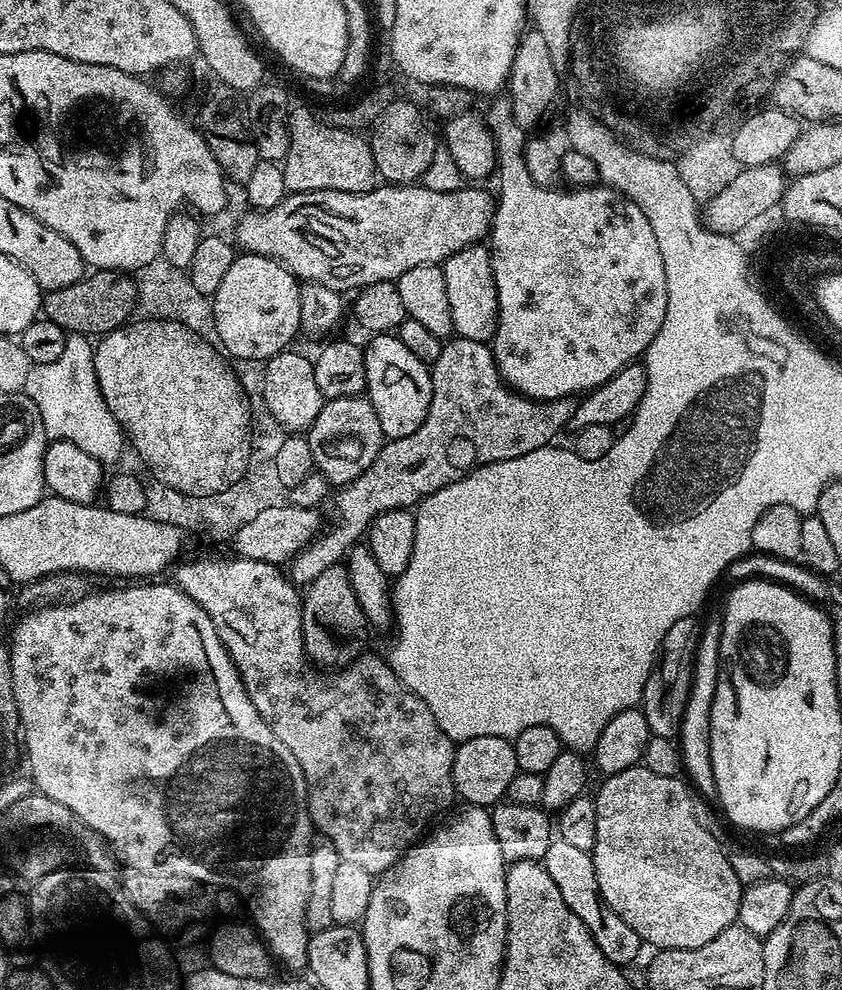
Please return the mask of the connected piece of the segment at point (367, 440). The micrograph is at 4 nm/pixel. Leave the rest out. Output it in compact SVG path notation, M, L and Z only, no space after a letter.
M364 394L324 400L306 435L315 469L326 477L329 485L336 488L344 487L358 478L362 470L373 464L386 443L382 425L378 423L378 414L374 414L374 406Z

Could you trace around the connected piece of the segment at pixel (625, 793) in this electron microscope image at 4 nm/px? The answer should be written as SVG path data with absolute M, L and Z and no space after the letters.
M643 766L622 770L622 774L603 777L599 782L601 783L600 789L594 792L596 813L598 814L598 822L596 823L598 838L594 838L591 854L594 862L594 874L598 874L598 890L606 902L606 906L610 906L610 910L614 910L614 914L618 914L618 918L622 918L622 922L626 922L626 926L630 926L630 930L634 930L634 934L638 934L645 945L653 944L653 949L656 950L706 946L706 942L718 938L718 934L722 934L722 930L737 923L736 915L740 905L742 885L734 874L734 866L729 853L727 851L724 853L723 847L725 845L716 840L714 835L710 834L710 831L706 830L706 827L702 826L702 823L698 822L698 818L695 817L698 804L692 801L692 796L688 793L688 790L690 791L689 785L683 779L654 774L654 770Z

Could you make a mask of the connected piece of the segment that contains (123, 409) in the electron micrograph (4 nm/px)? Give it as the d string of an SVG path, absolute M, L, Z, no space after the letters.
M136 318L121 328L115 328L113 332L108 332L99 337L94 348L94 370L98 378L98 386L102 390L102 398L106 406L110 406L110 414L120 424L120 429L125 437L136 447L136 452L148 463L148 468L153 472L152 476L157 481L164 483L174 490L181 491L182 494L206 496L218 494L230 486L237 484L244 476L244 471L248 469L248 459L254 447L252 441L252 416L253 409L248 407L248 399L238 382L233 365L222 355L221 349L213 341L203 340L196 332L192 332L184 324L179 324L173 320L153 320L151 318Z

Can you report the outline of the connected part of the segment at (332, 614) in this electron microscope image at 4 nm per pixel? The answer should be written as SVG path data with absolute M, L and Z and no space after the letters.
M343 563L322 570L314 582L303 589L300 605L300 625L304 653L309 661L320 670L339 670L348 667L361 655L364 644L364 628L369 627L362 606L358 606L358 594L350 584L350 574Z

